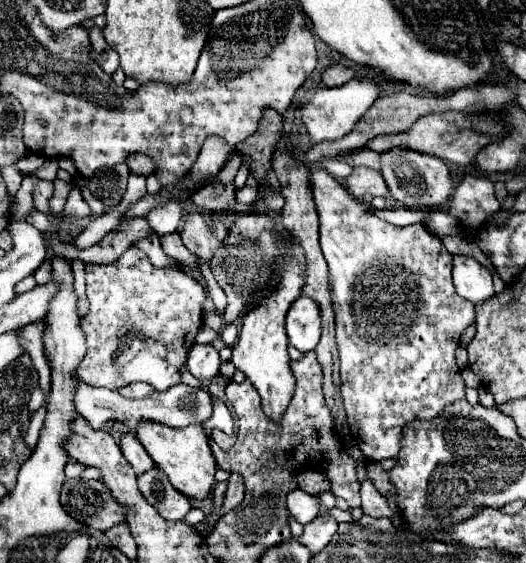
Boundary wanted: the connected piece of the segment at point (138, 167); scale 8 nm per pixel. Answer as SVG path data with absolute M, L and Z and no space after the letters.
M132 154L132 156L128 156L126 164L130 166L130 170L132 170L134 174L142 174L142 176L150 176L150 174L154 174L154 162L148 160L148 156Z

